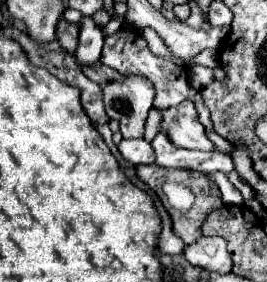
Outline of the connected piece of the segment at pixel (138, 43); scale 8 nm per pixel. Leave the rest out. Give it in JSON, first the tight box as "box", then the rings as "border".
{"box":[101,27,231,153],"border":[[[121,27],[117,33],[107,35],[107,37],[105,37],[105,45],[103,45],[101,63],[107,65],[107,67],[111,67],[111,69],[115,69],[115,71],[119,71],[121,75],[137,75],[137,77],[149,79],[149,81],[153,83],[153,87],[155,87],[155,107],[167,109],[167,107],[173,107],[173,105],[181,103],[183,99],[195,101],[197,111],[199,111],[199,121],[205,125],[209,139],[215,143],[215,147],[217,147],[221,153],[229,153],[229,151],[231,151],[231,143],[211,131],[209,111],[207,111],[207,107],[205,107],[203,101],[201,101],[201,91],[197,91],[197,89],[193,89],[193,87],[189,85],[187,69],[185,69],[185,67],[177,67],[173,61],[167,61],[167,59],[161,59],[161,57],[153,55],[153,53],[149,51],[147,41],[143,39],[143,35],[141,35],[139,29]]]}

